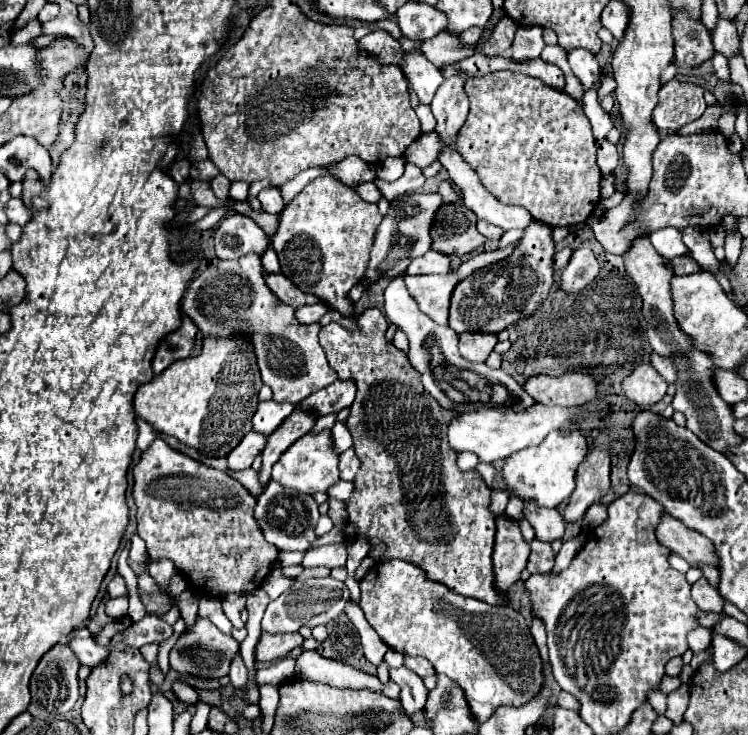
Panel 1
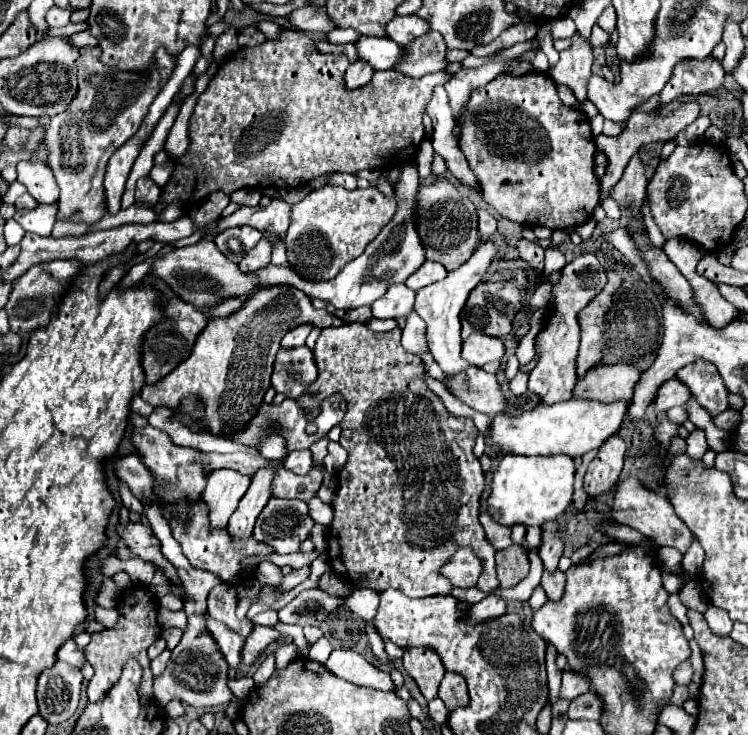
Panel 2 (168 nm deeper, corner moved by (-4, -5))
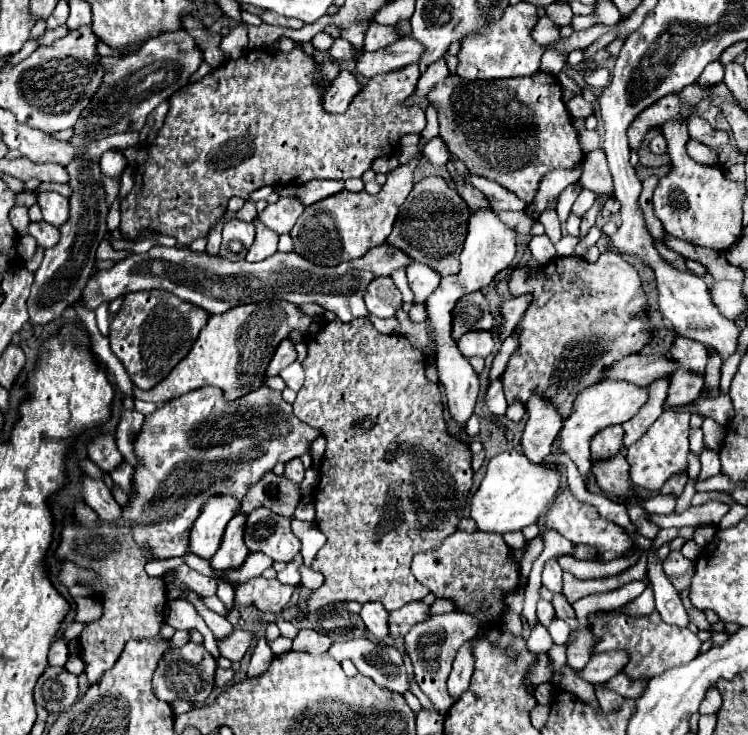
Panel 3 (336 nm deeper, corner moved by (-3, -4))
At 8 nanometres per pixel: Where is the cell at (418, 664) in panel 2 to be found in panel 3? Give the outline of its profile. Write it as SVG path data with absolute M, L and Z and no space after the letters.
M449 612L449 614L439 614L439 616L431 616L429 620L413 626L407 634L405 634L405 652L409 654L413 668L415 668L415 680L419 684L419 688L423 690L423 694L429 696L429 700L433 702L433 706L445 714L453 700L447 692L447 676L451 672L451 664L455 658L455 652L461 644L465 644L467 640L473 640L477 634L485 632L477 620L473 620L469 614L457 614L457 612Z

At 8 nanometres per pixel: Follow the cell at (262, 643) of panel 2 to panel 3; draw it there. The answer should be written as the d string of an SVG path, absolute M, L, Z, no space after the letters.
M237 628L227 638L217 640L217 646L219 646L219 652L223 658L229 658L231 662L239 662L251 642L253 642L253 632Z

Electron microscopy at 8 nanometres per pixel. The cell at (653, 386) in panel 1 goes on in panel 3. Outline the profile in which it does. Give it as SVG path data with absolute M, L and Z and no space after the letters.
M679 368L673 376L671 376L671 382L669 382L669 392L667 392L667 402L665 406L669 408L679 408L679 406L685 406L693 400L697 400L703 392L703 376L695 374L693 370L689 368Z

